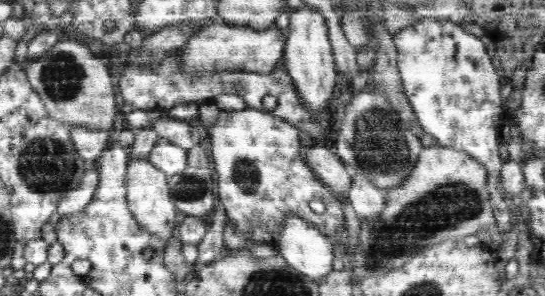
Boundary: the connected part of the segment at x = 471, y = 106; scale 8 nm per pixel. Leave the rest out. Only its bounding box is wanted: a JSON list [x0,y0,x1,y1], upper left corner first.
[392,18,512,233]

